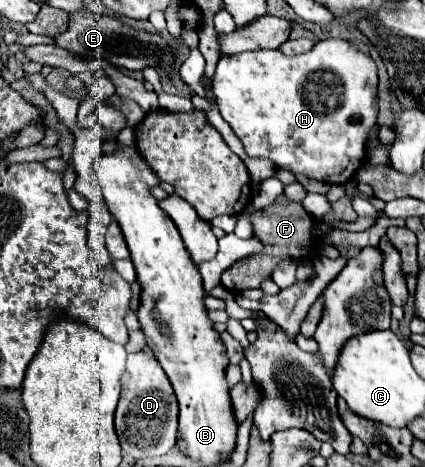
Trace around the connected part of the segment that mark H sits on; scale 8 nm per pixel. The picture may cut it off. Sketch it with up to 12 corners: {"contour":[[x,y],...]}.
{"contour":[[343,39],[219,59],[249,157],[343,185],[377,67]]}

